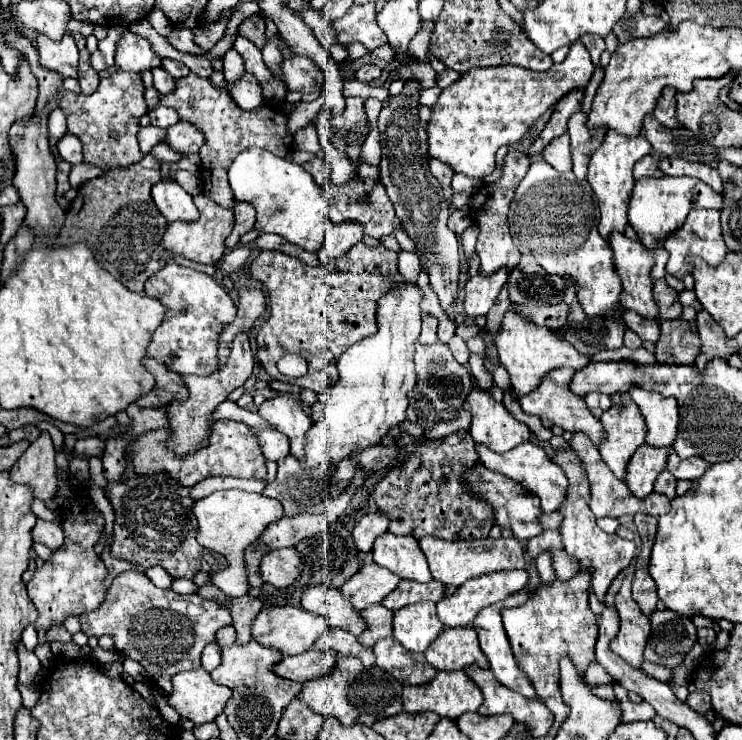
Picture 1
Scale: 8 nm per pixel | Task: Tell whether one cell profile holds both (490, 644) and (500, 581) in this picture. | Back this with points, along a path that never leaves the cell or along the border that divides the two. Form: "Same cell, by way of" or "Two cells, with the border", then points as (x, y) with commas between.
Two cells, with the border (472, 625), (473, 620), (483, 608), (510, 598), (527, 585)

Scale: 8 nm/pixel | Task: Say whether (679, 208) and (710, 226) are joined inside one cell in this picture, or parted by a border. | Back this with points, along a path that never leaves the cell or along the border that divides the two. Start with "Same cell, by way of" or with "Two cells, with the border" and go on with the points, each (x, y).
Two cells, with the border (663, 243), (673, 232), (676, 232), (676, 229), (683, 227), (684, 221), (691, 210), (707, 209), (720, 211)

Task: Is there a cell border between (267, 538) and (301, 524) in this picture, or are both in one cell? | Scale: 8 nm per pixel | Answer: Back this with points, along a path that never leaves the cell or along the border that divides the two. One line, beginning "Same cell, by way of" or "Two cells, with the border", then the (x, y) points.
Same cell, by way of (286, 524)

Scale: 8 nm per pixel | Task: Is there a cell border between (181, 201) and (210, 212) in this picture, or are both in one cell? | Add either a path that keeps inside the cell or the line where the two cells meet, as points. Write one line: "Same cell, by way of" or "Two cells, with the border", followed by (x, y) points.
Two cells, with the border (168, 223), (178, 221), (196, 222), (199, 219), (199, 209), (198, 206), (194, 203), (193, 197)

